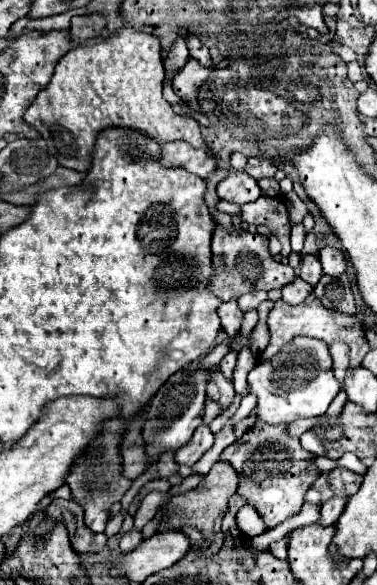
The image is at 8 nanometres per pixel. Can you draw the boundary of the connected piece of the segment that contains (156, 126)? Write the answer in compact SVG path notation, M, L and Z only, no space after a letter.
M124 28L110 38L70 50L58 64L52 82L38 94L26 110L24 120L48 142L48 150L64 168L86 172L92 166L96 136L108 126L128 126L150 134L156 142L184 140L192 148L202 148L200 126L172 110L162 96L164 64L160 40L150 34Z

